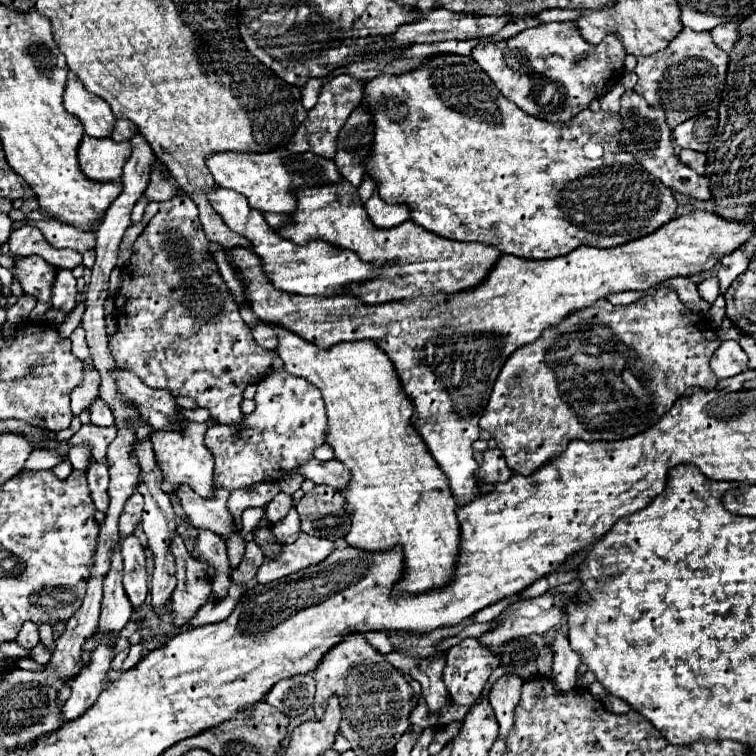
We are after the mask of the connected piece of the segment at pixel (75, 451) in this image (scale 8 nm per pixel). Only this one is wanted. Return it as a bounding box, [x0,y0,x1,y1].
[68,443,92,471]

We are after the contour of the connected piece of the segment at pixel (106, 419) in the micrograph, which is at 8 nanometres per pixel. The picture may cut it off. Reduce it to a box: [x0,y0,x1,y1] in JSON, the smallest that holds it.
[90,399,114,427]

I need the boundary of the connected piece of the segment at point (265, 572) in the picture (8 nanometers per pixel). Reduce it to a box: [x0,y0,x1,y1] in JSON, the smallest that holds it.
[256,533,336,583]

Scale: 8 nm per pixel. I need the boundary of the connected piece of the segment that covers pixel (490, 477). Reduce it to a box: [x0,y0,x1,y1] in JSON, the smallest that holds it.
[478,449,512,483]

